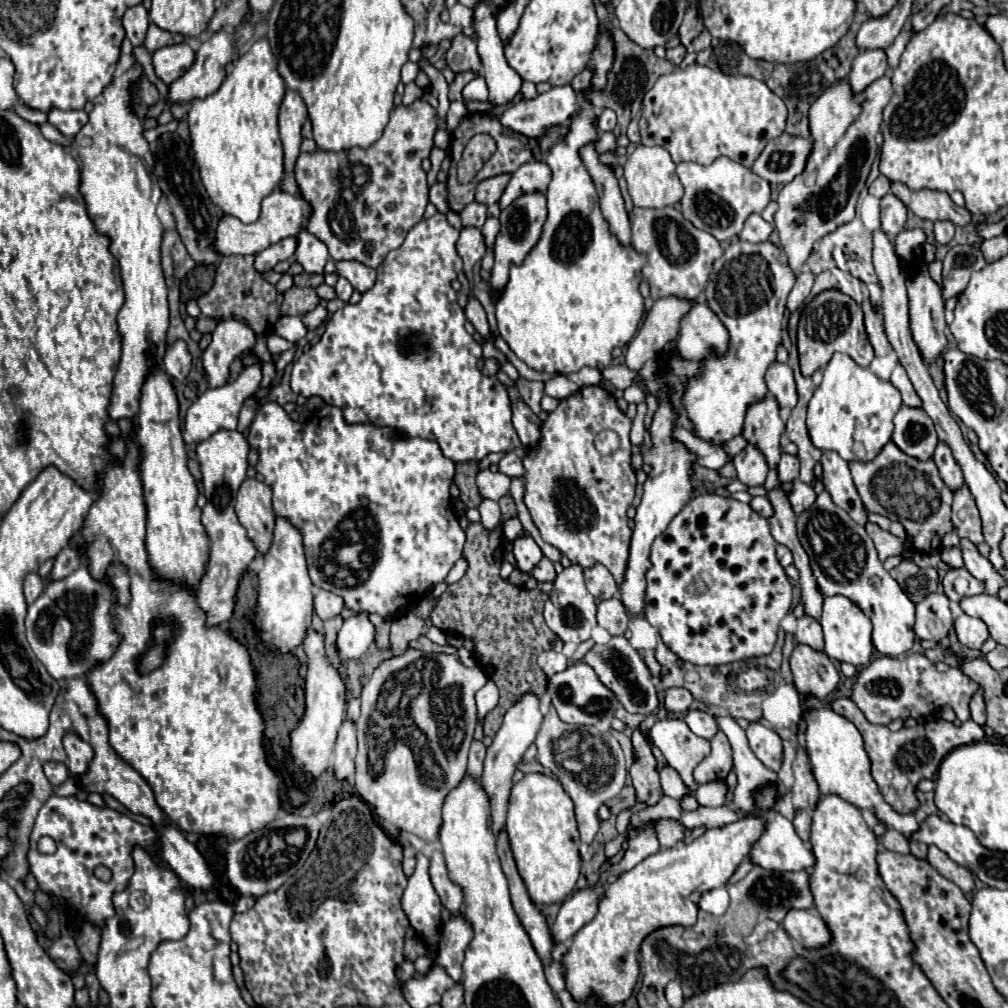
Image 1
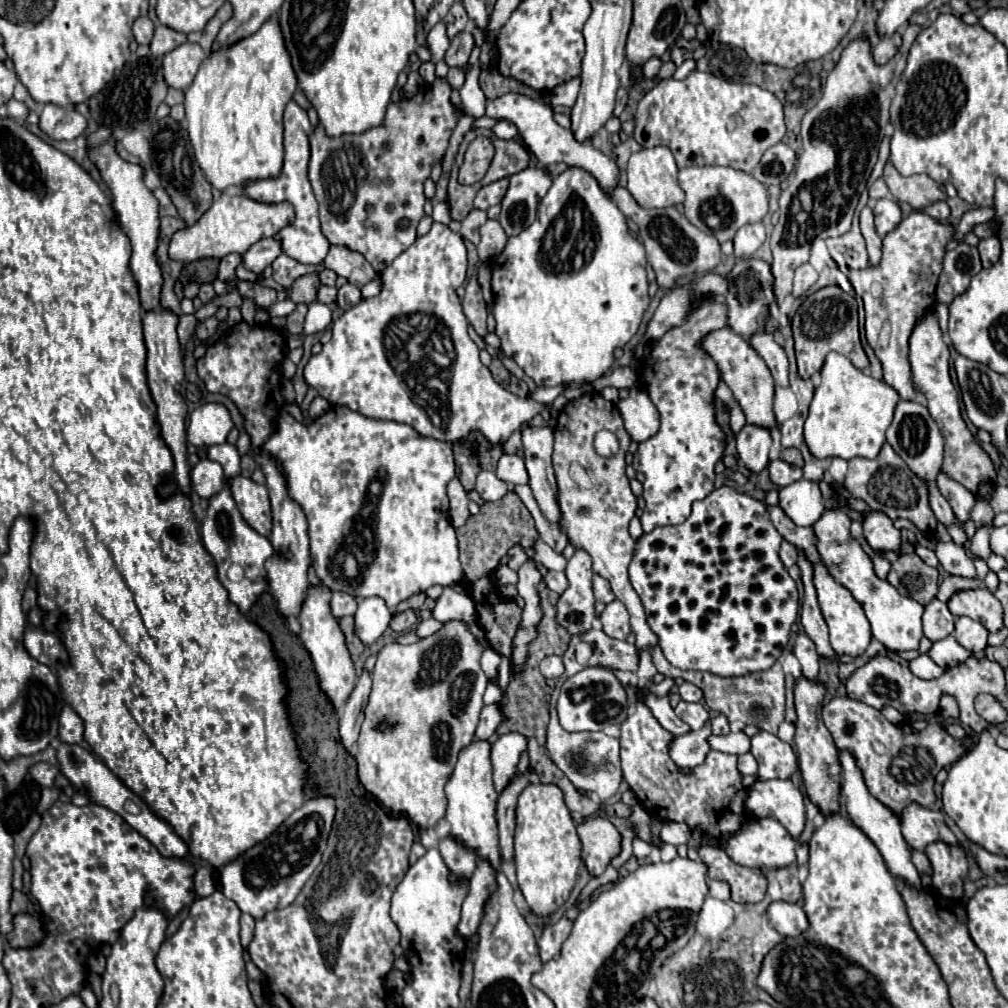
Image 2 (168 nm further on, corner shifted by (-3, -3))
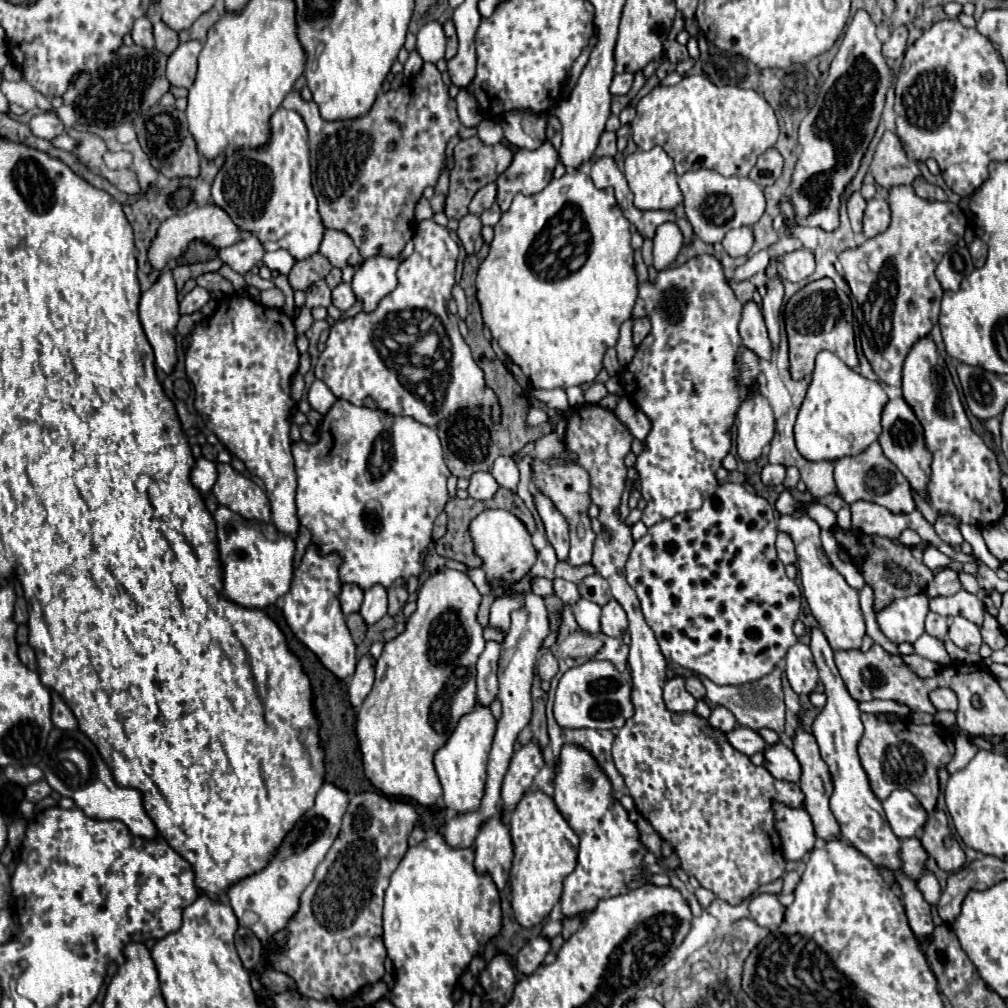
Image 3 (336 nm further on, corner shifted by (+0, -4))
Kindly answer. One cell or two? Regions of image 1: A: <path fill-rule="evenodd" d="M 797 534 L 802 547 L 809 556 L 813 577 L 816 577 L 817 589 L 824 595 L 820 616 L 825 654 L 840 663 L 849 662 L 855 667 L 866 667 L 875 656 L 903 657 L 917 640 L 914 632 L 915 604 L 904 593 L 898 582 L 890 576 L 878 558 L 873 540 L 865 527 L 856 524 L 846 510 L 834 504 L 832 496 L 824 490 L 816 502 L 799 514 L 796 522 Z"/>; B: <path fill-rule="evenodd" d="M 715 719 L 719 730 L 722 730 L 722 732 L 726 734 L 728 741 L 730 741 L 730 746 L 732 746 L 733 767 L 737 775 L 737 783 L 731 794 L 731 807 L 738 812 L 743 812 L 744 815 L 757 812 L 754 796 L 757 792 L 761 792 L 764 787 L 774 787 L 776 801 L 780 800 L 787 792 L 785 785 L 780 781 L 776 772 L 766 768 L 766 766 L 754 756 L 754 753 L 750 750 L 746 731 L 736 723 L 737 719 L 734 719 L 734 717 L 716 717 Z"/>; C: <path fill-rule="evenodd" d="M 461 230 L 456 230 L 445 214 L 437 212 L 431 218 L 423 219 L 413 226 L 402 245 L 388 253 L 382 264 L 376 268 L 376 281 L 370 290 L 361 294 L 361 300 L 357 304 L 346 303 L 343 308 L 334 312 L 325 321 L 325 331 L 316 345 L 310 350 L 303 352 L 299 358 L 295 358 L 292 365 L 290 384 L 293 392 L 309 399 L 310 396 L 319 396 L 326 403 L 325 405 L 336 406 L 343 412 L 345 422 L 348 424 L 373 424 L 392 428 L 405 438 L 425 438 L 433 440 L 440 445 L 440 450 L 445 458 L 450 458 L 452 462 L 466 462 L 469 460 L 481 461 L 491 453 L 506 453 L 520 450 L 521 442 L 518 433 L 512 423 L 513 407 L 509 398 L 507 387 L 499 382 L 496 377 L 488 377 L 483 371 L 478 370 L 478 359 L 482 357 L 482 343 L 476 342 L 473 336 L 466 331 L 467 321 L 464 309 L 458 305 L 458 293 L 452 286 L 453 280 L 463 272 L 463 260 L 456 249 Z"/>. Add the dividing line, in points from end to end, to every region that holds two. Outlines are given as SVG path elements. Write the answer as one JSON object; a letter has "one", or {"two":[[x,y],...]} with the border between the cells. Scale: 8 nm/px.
{"A":{"two":[[825,597],[836,593],[844,595],[869,619],[872,625],[870,639],[874,652]]},"B":"one","C":"one"}

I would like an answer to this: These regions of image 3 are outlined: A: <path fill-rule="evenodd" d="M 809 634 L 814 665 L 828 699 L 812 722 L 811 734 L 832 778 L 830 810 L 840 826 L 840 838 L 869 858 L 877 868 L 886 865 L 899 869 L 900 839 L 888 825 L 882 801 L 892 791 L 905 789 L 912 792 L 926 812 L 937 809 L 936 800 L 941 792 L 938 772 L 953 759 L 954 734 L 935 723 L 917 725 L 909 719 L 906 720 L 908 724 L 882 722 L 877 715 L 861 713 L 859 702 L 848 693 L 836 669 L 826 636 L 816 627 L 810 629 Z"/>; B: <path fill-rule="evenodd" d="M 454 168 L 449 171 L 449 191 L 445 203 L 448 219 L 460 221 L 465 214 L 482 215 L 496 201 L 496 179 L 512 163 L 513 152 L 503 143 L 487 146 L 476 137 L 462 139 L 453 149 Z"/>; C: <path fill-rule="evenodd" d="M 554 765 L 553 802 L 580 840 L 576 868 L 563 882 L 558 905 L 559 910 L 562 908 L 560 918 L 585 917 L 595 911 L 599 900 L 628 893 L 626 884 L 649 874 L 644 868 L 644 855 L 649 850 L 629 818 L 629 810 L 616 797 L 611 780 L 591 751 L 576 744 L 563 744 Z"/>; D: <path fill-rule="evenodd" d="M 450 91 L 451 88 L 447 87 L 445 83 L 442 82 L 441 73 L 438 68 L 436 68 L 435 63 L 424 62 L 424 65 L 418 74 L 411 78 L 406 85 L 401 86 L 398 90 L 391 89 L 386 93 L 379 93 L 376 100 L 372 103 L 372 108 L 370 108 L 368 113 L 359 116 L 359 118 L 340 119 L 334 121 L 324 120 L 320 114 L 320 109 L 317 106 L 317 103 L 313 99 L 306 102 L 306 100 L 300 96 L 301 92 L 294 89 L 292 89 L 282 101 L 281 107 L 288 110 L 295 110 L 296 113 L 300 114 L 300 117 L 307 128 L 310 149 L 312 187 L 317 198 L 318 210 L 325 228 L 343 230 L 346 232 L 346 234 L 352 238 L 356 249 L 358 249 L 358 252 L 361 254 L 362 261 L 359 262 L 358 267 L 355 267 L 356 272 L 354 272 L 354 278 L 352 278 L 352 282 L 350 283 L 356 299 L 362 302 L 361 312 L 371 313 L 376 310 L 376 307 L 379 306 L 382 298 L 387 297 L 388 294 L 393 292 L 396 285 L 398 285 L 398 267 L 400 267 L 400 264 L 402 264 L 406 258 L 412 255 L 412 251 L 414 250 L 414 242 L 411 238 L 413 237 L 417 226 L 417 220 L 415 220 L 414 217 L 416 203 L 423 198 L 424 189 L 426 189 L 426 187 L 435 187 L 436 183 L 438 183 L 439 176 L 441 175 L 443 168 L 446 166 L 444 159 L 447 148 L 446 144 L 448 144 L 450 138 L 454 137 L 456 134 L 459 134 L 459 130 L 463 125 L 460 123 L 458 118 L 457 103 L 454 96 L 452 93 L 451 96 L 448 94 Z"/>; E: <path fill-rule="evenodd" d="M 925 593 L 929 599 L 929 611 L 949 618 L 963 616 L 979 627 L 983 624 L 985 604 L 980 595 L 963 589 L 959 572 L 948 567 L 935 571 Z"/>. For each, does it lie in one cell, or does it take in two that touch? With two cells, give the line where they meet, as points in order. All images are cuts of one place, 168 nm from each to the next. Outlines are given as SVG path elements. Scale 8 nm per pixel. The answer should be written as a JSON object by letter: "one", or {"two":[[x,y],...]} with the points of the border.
{"A":{"two":[[861,713],[860,719],[863,729],[856,746],[857,755],[871,791],[881,801]]},"B":{"two":[[494,183],[491,182],[484,185],[471,198],[468,204],[469,212]]},"C":"one","D":{"two":[[410,238],[394,256],[374,255],[362,259]]},"E":{"two":[[962,589],[952,595],[936,595],[929,599]]}}

